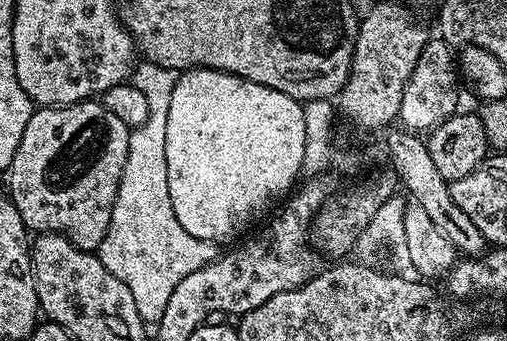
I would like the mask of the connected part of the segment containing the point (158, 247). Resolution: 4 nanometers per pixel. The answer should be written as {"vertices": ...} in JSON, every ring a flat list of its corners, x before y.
{"vertices":[[145,60,139,61,132,71,132,83,148,103,148,116,142,124,130,131,128,160,124,160,124,172,116,192,112,220,96,251,104,268,108,268,108,272,112,272,112,276,116,276,116,280,122,281,128,287,128,292,132,292,132,300,136,300,136,312,140,312,143,322,147,324,156,324,160,316,164,316,168,299,176,289,176,284,184,280,184,276,196,272,196,268,204,268,204,264,215,262,220,253,215,243,188,236,188,232,180,228,180,220,176,220,176,212,172,212,172,196,168,196,168,160,164,156,164,135,168,133,168,104,172,104,172,88,176,88,178,75,177,70,169,70]]}

